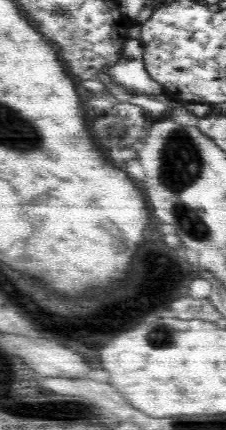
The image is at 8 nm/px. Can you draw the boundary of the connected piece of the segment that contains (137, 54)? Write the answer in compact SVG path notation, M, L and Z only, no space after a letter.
M127 40L123 45L122 57L115 66L106 69L113 84L123 86L129 94L162 98L163 86L147 74L144 63L144 48L140 40Z

